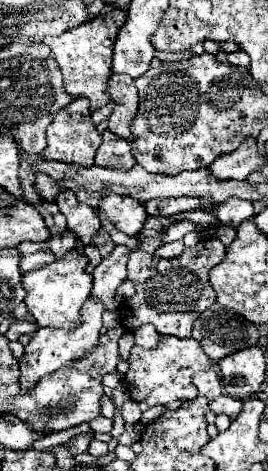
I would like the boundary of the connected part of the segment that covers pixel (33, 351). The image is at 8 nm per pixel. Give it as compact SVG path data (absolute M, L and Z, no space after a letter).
M87 299L87 303L83 305L83 311L81 311L81 317L79 317L79 325L73 329L73 331L59 331L59 329L39 329L29 345L25 347L25 353L23 357L19 359L19 369L21 369L21 379L19 379L19 387L23 391L31 391L39 381L41 377L61 369L61 367L67 367L71 363L75 363L77 359L89 355L89 351L97 345L99 341L99 329L103 327L101 323L101 313L103 313L103 307L101 303L93 303L91 299Z

